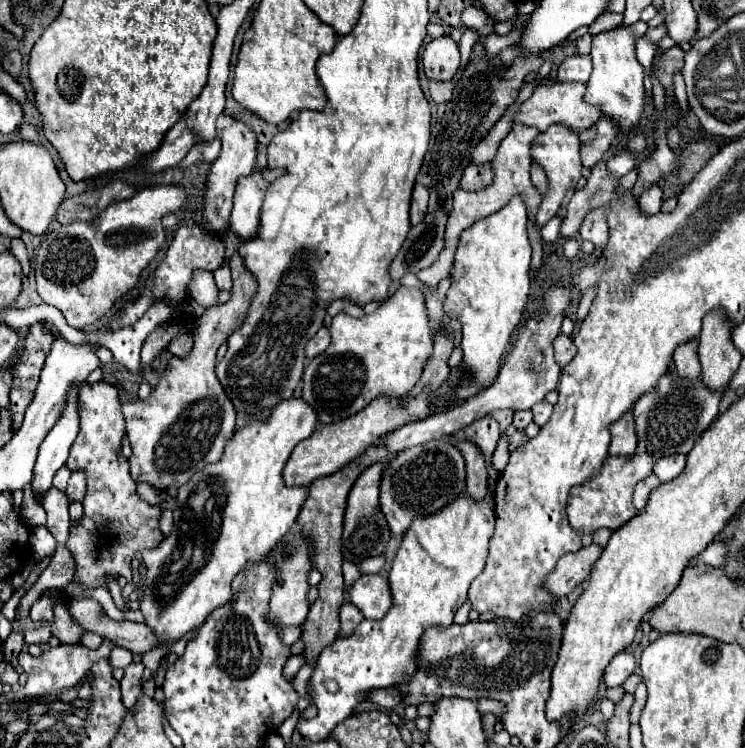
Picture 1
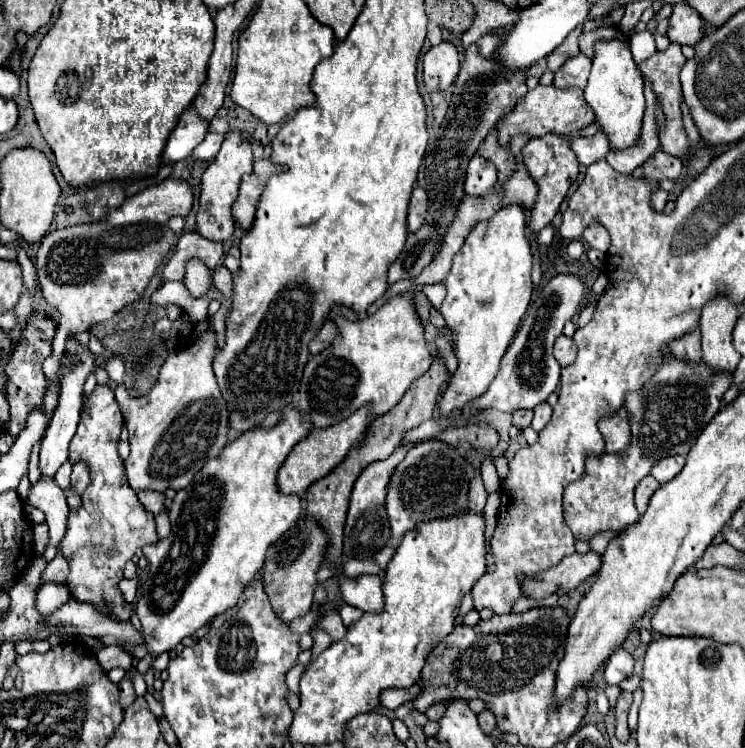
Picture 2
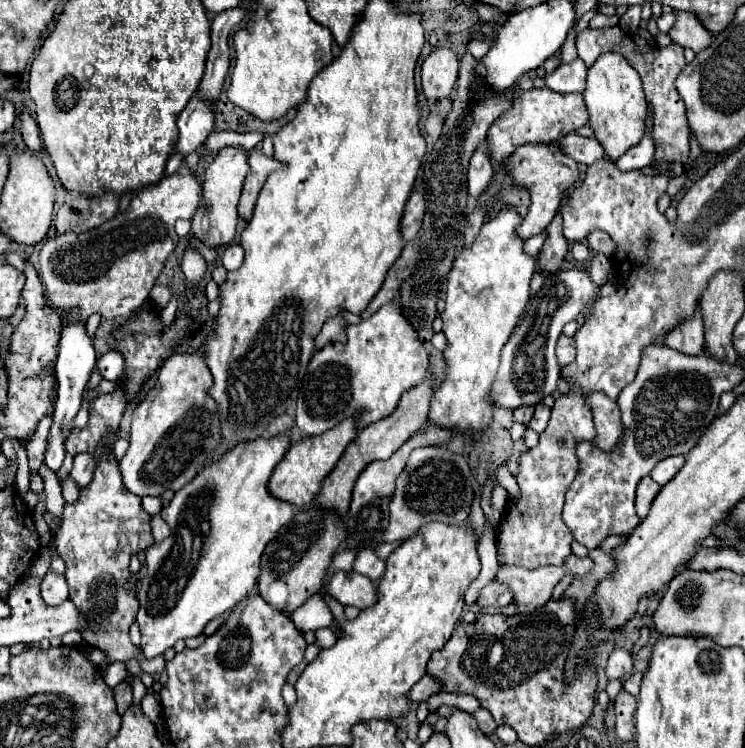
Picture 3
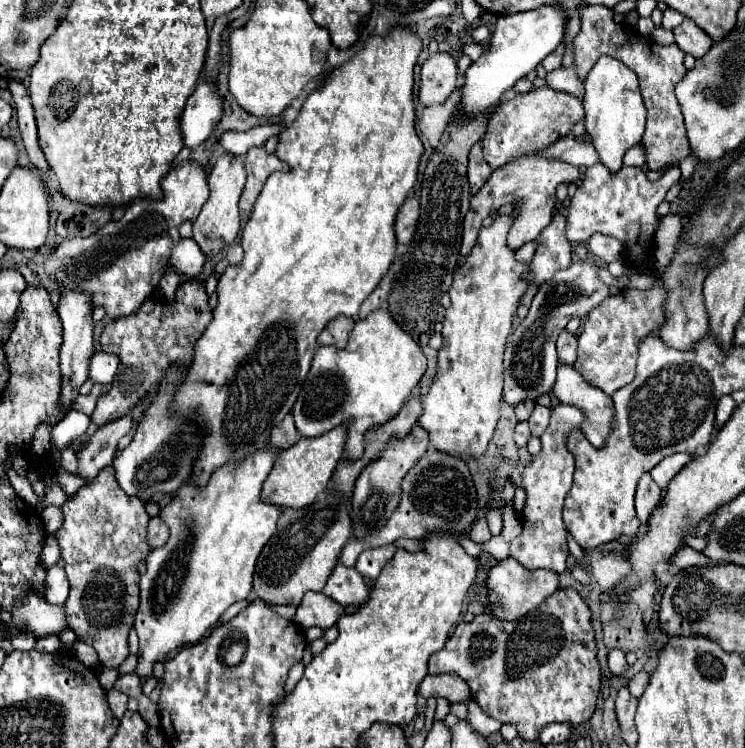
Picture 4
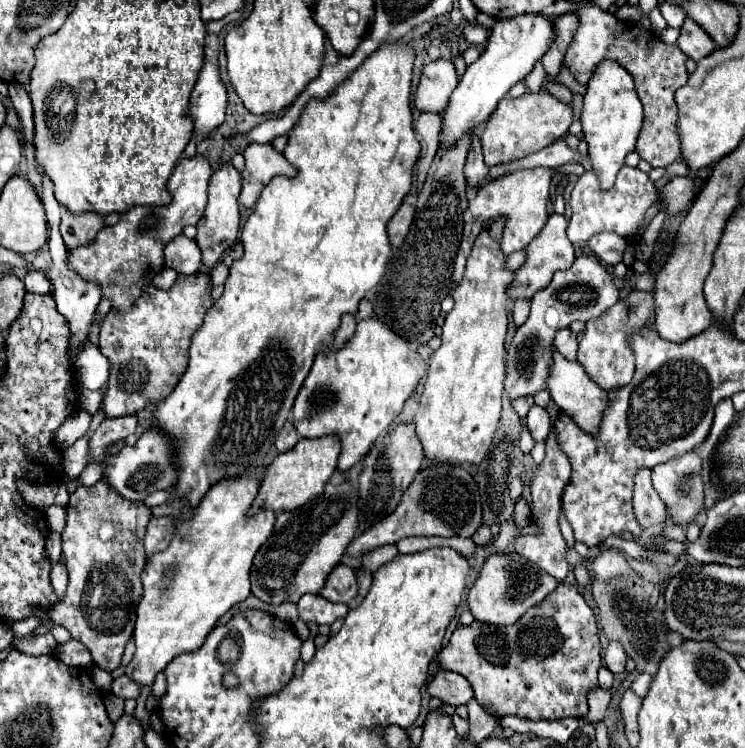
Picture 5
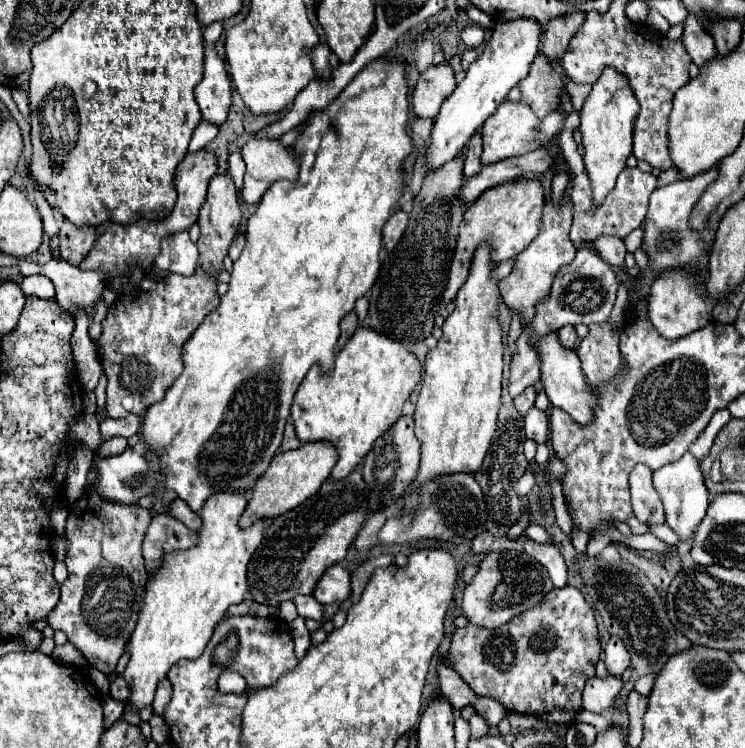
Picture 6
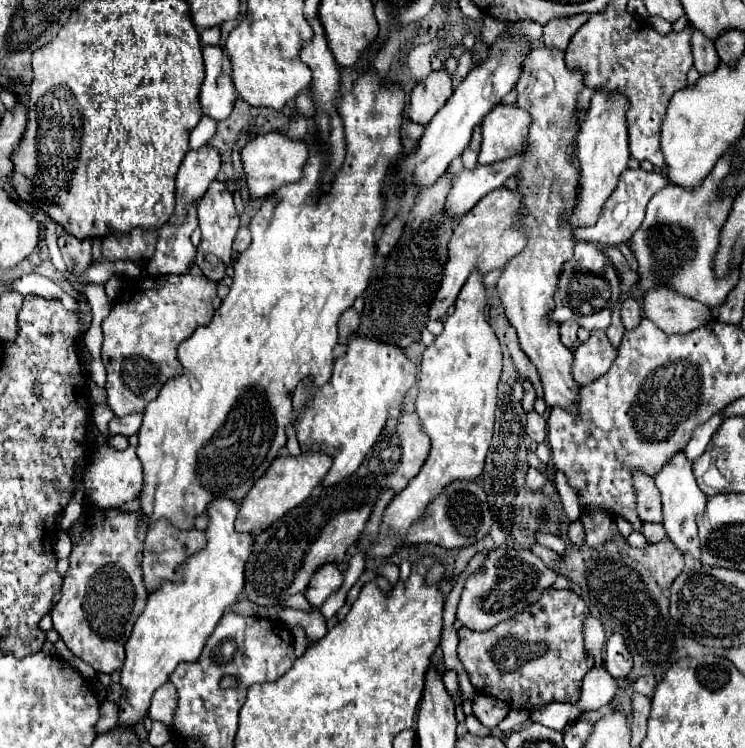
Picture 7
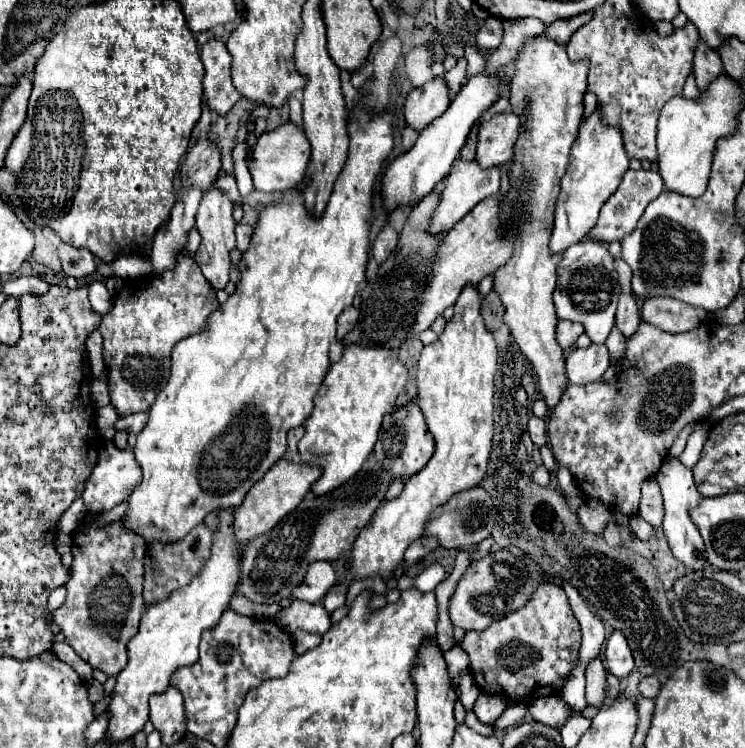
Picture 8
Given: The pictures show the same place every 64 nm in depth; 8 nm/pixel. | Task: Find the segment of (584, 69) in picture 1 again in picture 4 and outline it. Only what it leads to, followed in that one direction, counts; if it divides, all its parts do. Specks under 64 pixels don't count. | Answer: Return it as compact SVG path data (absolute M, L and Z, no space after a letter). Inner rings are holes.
M558 68L550 74L546 74L546 82L548 82L548 87L553 90L566 92L571 95L575 95L580 100L584 96L584 81L580 80L574 72L576 68Z

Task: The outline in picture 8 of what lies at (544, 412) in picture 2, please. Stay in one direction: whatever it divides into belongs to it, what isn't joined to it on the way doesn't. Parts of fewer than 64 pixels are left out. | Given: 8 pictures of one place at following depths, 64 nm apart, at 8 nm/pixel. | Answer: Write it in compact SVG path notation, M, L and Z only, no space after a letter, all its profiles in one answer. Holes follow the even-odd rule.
M532 416L528 422L528 430L530 430L530 438L534 442L534 446L546 446L548 438L546 438L546 424L542 418Z

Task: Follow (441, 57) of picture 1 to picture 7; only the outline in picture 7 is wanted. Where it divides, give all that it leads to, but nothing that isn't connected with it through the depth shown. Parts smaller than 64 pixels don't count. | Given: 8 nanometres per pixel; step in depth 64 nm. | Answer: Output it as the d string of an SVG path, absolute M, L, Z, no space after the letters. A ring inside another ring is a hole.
M446 70L432 72L424 82L416 84L416 88L410 94L410 106L408 106L408 118L416 124L428 124L438 108L444 106L444 102L452 96L452 78Z

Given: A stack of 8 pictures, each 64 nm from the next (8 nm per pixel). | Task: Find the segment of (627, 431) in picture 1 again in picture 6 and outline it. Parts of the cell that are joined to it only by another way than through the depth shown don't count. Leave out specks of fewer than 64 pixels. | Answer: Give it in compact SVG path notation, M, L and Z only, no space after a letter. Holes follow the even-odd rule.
M550 332L546 336L534 336L532 334L528 344L536 346L534 350L538 350L542 384L544 384L544 392L546 392L550 404L568 412L578 424L588 424L592 420L592 406L596 404L596 396L594 396L592 388L588 386L588 382L584 380L580 360L576 358L576 352L568 350L560 344L558 332Z

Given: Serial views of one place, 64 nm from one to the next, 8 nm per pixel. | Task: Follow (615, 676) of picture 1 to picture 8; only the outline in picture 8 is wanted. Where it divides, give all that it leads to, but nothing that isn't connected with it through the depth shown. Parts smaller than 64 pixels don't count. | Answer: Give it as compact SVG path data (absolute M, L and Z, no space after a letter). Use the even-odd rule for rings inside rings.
M614 630L612 636L608 638L606 648L604 648L604 660L606 660L610 674L614 674L616 678L624 678L632 672L634 658L632 658L632 650L628 648L628 642L624 640L622 632Z

